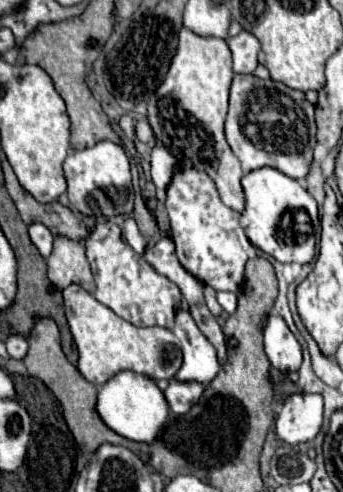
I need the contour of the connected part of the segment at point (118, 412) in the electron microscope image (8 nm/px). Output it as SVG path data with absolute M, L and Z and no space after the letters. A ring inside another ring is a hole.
M122 370L116 376L112 376L106 384L102 384L98 388L98 402L96 402L96 410L102 418L102 422L114 430L116 434L134 440L134 442L154 442L158 430L162 428L162 424L168 418L168 404L166 398L162 394L162 390L156 386L154 380L130 372L130 370Z

